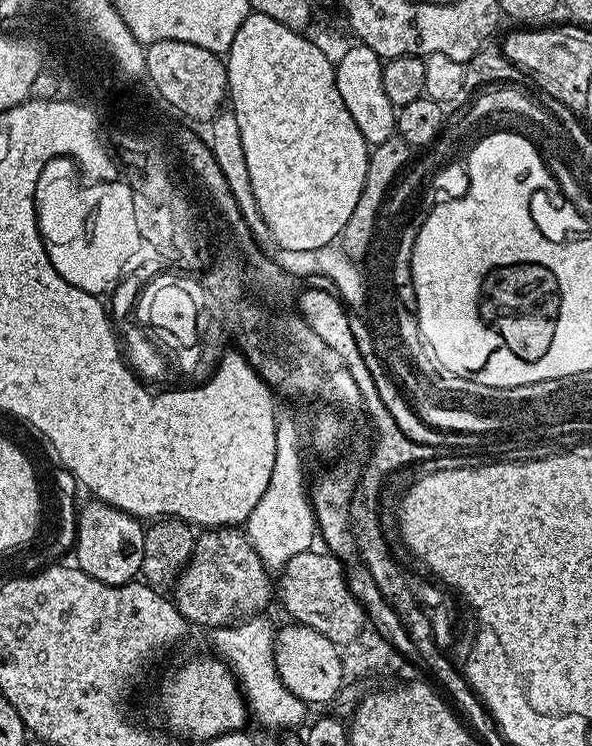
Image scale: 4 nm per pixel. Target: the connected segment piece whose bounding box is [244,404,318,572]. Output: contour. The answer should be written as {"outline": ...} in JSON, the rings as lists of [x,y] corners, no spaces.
{"outline":[[[293,405],[277,407],[275,414],[275,456],[270,472],[269,485],[259,499],[258,505],[248,516],[245,531],[248,540],[260,556],[264,566],[271,571],[279,571],[288,564],[290,558],[309,551],[313,540],[317,539],[316,518],[308,495],[308,484],[304,482],[302,462],[302,436],[298,416]]]}

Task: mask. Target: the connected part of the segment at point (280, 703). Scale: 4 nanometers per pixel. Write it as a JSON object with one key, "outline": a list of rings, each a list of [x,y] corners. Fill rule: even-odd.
{"outline":[[[256,614],[253,615],[251,618],[244,618],[241,619],[239,622],[233,622],[230,624],[225,624],[223,628],[215,629],[211,633],[212,636],[212,644],[214,647],[217,648],[215,651],[218,653],[219,659],[223,660],[225,664],[228,665],[229,668],[232,669],[234,675],[236,675],[236,683],[240,685],[241,692],[244,693],[245,701],[248,705],[249,711],[251,715],[254,717],[254,720],[257,720],[258,723],[261,724],[264,728],[284,728],[280,730],[292,730],[296,723],[299,722],[300,719],[304,716],[304,711],[306,711],[306,705],[303,700],[300,700],[294,694],[290,694],[290,690],[286,687],[286,685],[282,682],[282,678],[278,674],[278,670],[276,669],[276,658],[273,654],[274,652],[274,628],[271,628],[270,625],[267,624],[266,621],[263,620],[263,615]]]}

